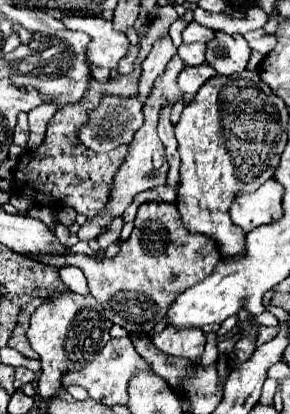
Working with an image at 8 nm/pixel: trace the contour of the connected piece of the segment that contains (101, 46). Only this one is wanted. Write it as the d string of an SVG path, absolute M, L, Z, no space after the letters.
M102 17L64 19L64 25L74 31L84 31L92 37L92 43L88 45L88 59L96 67L118 69L120 59L124 59L130 51L128 37L124 33L114 31L112 21L106 21Z

